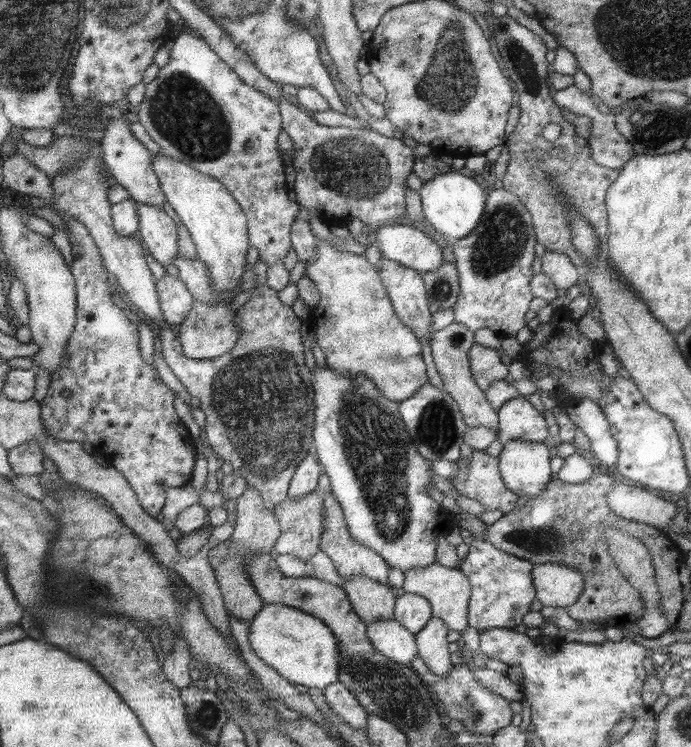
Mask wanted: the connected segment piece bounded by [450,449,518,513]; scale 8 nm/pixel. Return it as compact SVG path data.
M473 449L469 458L459 457L454 461L454 465L456 471L450 478L450 483L460 496L477 500L486 511L500 510L502 513L509 513L515 508L518 497L507 490L502 481L501 471L498 469L498 457L491 457L484 451Z

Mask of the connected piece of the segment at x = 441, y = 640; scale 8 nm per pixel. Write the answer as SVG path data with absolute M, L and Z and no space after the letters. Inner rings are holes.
M433 616L426 627L414 635L418 647L417 657L437 677L447 677L451 671L447 642L445 642L447 632L443 620Z

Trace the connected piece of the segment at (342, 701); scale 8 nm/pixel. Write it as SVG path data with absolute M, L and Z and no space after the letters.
M338 680L322 689L327 706L353 730L366 728L368 714L358 699Z

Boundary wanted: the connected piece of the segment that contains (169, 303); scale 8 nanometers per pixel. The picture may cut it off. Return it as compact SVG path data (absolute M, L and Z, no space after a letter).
M172 271L156 280L160 309L169 324L181 324L192 309L192 296L185 283Z

